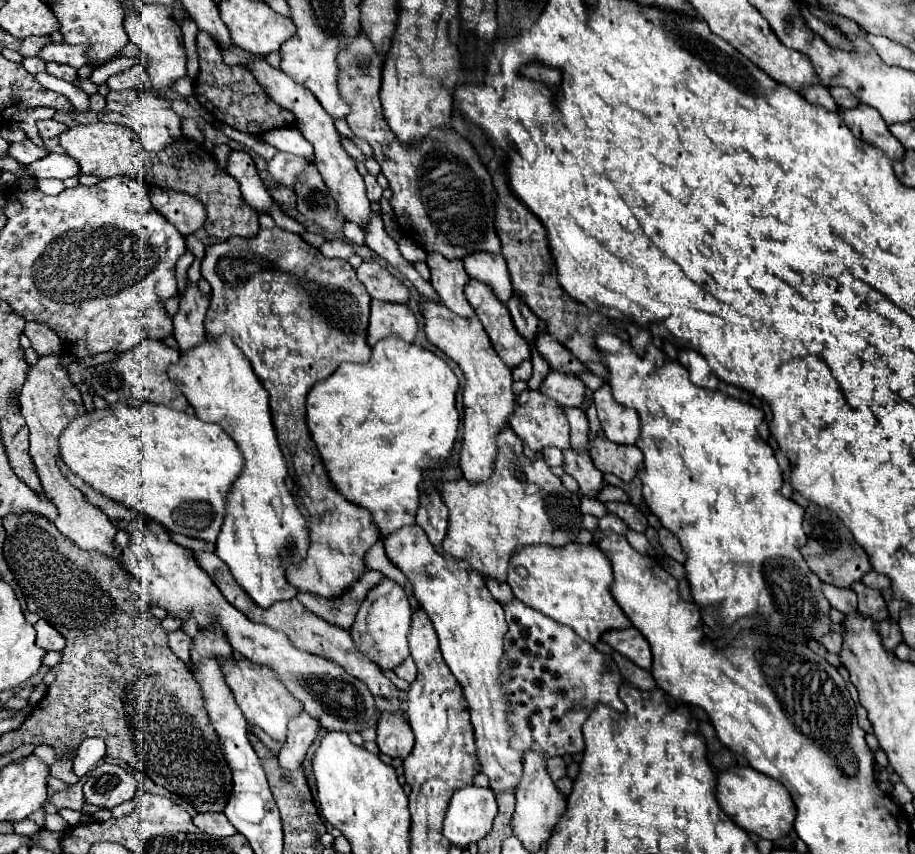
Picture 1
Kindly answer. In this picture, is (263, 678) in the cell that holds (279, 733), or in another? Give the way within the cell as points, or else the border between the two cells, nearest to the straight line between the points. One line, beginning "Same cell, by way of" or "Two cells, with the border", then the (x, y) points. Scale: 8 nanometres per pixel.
Same cell, by way of (270, 706)

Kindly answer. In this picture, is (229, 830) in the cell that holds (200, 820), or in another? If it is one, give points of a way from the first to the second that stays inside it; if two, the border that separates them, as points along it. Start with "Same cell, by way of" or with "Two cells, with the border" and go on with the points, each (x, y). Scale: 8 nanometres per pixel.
Same cell, by way of (214, 826)

